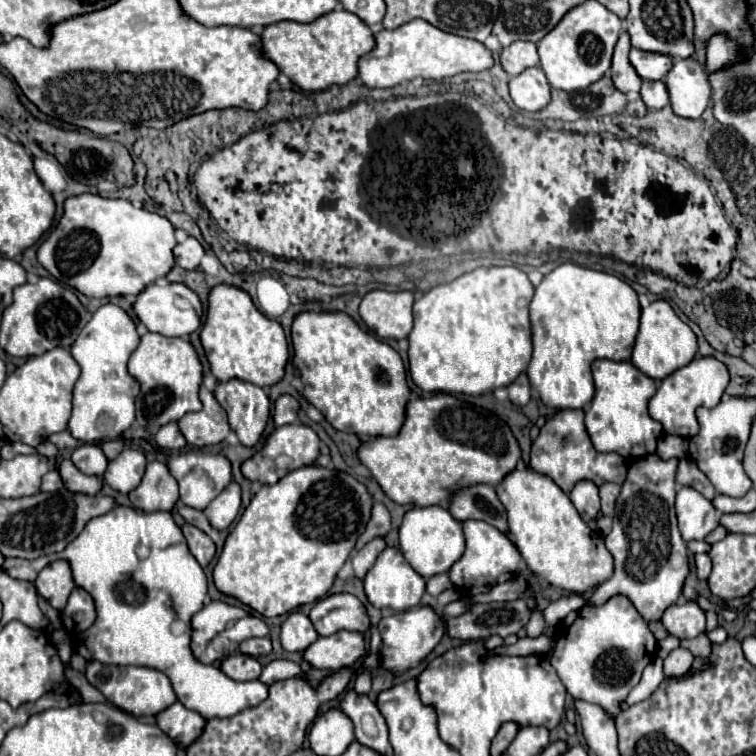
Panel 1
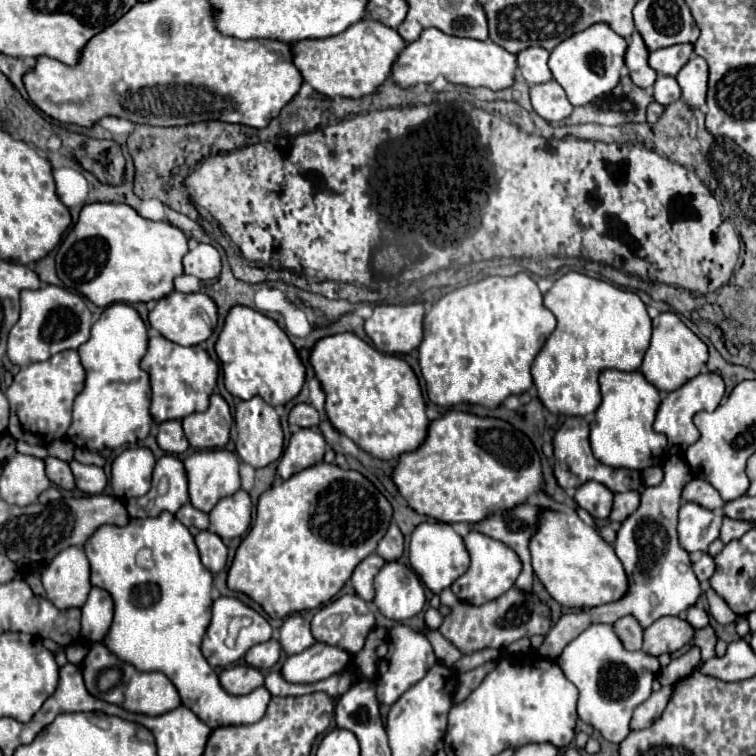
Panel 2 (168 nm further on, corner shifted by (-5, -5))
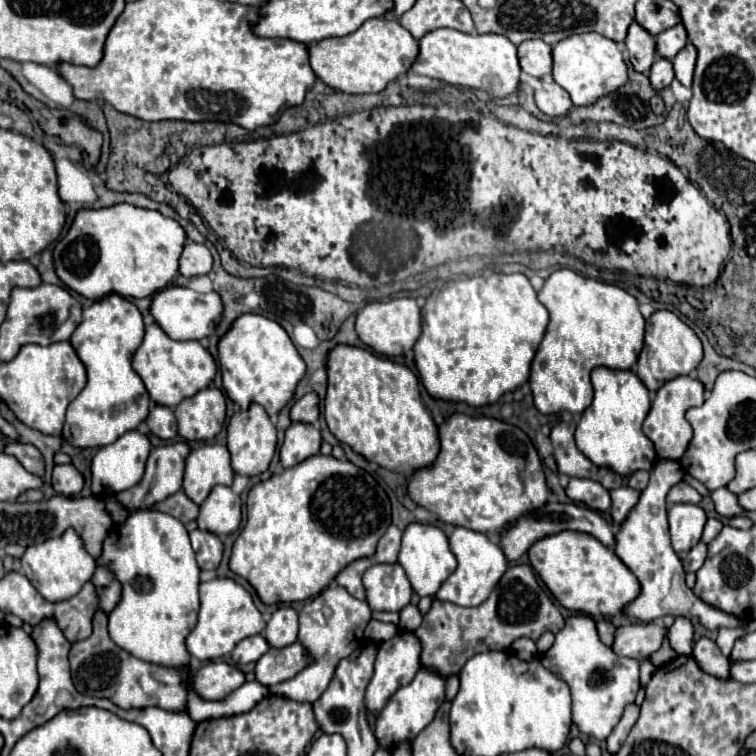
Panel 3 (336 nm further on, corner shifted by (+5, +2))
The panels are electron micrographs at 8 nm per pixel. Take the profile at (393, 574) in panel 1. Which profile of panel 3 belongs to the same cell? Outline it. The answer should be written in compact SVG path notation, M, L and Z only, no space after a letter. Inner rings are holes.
M372 563L364 573L364 587L372 611L400 611L412 597L412 585L398 563Z

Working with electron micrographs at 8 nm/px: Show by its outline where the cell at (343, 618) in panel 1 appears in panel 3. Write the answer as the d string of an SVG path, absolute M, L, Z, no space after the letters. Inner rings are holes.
M332 585L332 587L324 589L316 599L312 599L312 603L304 605L304 609L300 611L298 641L306 647L308 655L314 659L312 667L302 669L296 677L270 687L270 693L282 695L282 697L288 697L294 701L314 703L320 697L320 693L324 693L324 689L328 687L328 683L336 671L336 665L362 643L364 629L370 619L372 619L372 609L368 607L366 601L354 599L340 585Z

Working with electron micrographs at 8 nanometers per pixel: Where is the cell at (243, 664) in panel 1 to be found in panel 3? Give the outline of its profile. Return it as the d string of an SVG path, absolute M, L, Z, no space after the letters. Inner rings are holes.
M212 661L196 671L194 689L204 699L222 699L238 689L244 681L246 677L238 667L226 661Z

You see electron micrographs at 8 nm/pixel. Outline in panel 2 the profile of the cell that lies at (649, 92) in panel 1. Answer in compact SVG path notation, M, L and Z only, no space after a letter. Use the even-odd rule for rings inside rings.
M658 76L654 84L654 100L668 106L680 98L680 86L674 76Z

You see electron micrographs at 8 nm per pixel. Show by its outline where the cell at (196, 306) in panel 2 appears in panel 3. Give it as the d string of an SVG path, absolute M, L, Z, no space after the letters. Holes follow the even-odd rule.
M166 287L154 295L150 313L154 315L156 323L162 327L162 331L170 339L178 339L178 341L202 339L202 337L208 337L214 331L216 323L220 321L222 301L220 301L218 293L214 293L214 291L196 293L194 289L188 289L188 287Z

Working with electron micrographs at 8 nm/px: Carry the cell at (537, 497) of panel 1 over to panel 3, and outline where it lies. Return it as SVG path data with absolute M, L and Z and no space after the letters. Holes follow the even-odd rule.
M558 531L538 539L528 549L528 559L538 577L546 583L556 601L590 617L614 617L628 605L640 589L634 573L616 557L616 553L596 541L596 537L582 531Z

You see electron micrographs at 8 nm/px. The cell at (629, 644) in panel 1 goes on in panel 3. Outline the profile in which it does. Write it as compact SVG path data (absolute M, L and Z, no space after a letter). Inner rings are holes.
M572 615L556 633L556 641L542 655L544 667L560 675L572 691L572 721L584 735L598 741L608 739L610 731L622 717L628 703L634 703L640 689L640 661L620 657L598 637L596 623L590 615Z

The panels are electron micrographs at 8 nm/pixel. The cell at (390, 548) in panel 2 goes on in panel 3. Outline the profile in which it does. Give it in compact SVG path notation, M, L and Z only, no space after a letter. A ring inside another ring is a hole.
M390 525L386 533L380 537L378 549L372 559L376 563L396 563L398 551L400 551L400 537L402 537L402 531L396 525Z

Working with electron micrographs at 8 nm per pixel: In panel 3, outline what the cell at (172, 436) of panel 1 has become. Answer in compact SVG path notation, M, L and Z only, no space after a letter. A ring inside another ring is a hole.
M154 405L150 409L150 415L146 419L150 431L154 435L158 435L160 439L174 439L178 435L176 431L176 419L174 419L174 411L170 407L162 407L162 405Z

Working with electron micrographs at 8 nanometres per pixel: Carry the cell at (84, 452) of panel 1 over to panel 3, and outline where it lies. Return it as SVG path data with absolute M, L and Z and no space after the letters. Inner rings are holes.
M56 465L52 471L52 487L62 495L78 495L84 487L84 477L74 465Z

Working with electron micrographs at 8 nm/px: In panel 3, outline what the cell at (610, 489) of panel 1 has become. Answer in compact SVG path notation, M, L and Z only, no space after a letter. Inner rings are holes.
M622 485L618 489L610 491L612 497L612 507L610 507L610 517L614 519L614 523L618 525L620 521L624 521L624 517L628 515L628 511L632 509L632 505L636 505L640 493L628 485Z

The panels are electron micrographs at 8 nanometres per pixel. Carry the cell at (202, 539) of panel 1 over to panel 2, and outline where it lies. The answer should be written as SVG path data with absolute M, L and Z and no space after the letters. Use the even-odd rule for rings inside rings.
M202 530L198 536L196 536L196 546L200 550L200 558L202 558L202 564L212 572L212 574L218 574L224 566L226 566L226 558L228 558L228 548L224 548L224 542L208 532L208 530Z

